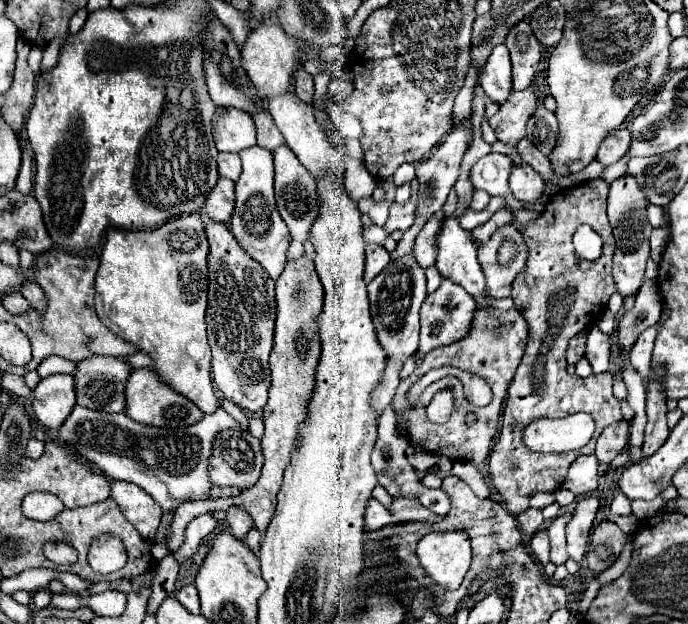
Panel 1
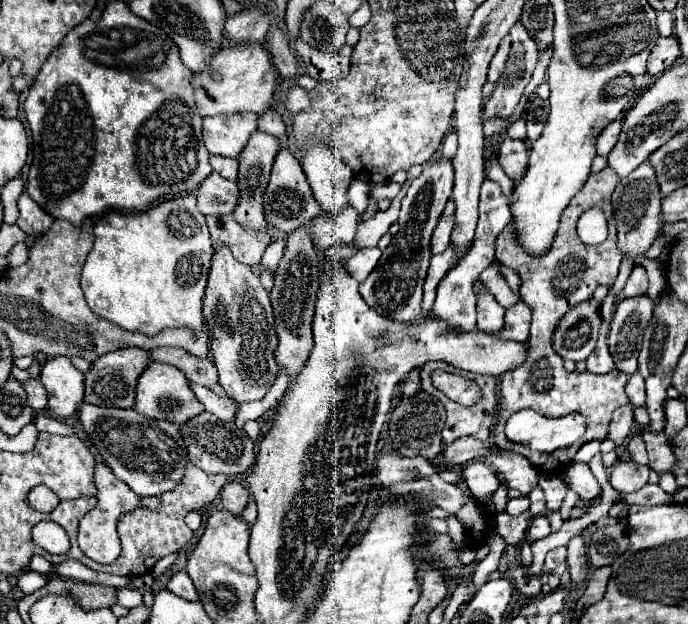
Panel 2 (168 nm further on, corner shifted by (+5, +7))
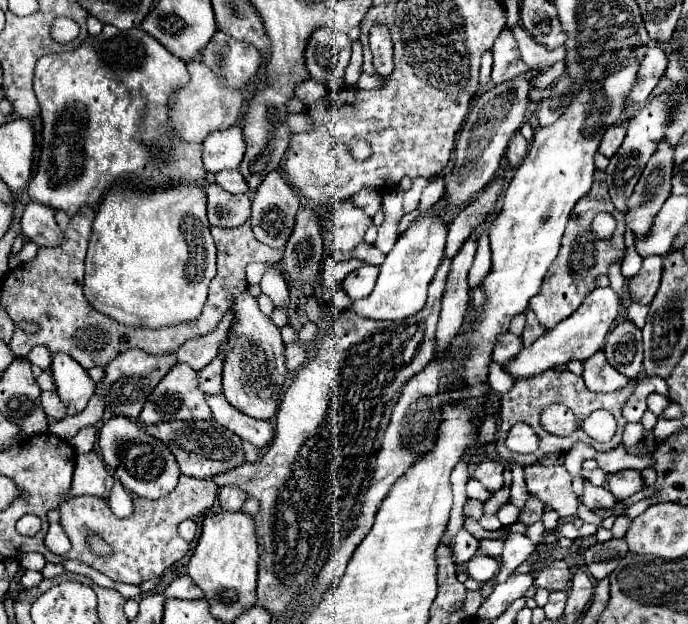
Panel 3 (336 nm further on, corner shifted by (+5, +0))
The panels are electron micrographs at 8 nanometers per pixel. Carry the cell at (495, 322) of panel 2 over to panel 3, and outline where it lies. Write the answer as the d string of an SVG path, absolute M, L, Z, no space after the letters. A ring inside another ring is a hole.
M508 332L506 336L502 336L502 340L498 340L498 344L494 348L494 360L500 366L506 366L512 358L516 358L520 354L520 350L522 350L522 340Z

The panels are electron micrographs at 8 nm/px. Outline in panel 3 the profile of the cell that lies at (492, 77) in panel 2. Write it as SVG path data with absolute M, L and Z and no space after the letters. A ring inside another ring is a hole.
M510 30L500 32L498 40L494 42L492 54L494 54L494 68L492 68L494 84L502 84L518 76L530 76L530 80L534 80L544 70L544 68L530 68L524 64L518 44Z

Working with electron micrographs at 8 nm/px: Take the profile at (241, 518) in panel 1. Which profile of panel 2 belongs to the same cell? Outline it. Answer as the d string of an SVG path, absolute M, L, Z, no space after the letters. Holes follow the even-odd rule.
M238 481L226 483L222 493L220 493L220 503L222 503L222 507L228 513L240 517L244 507L248 505L248 491L246 491L246 487L242 483L238 483Z

